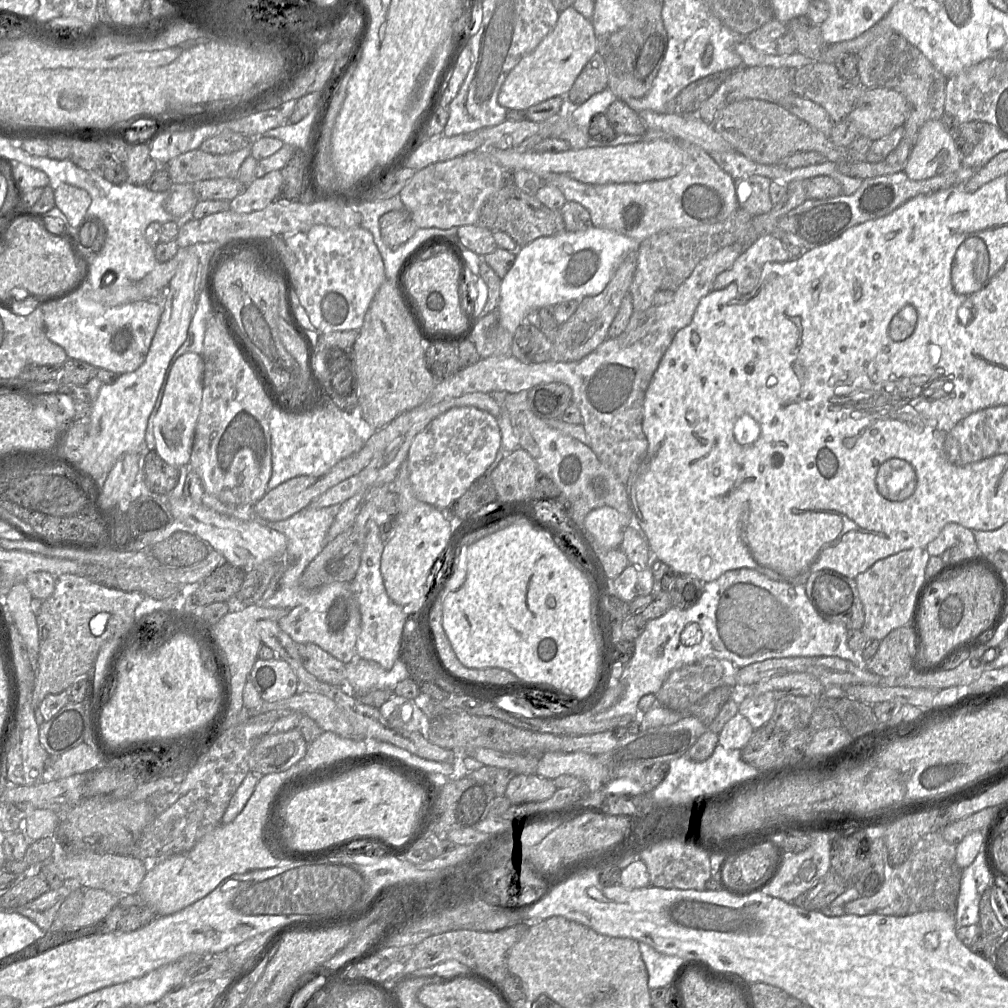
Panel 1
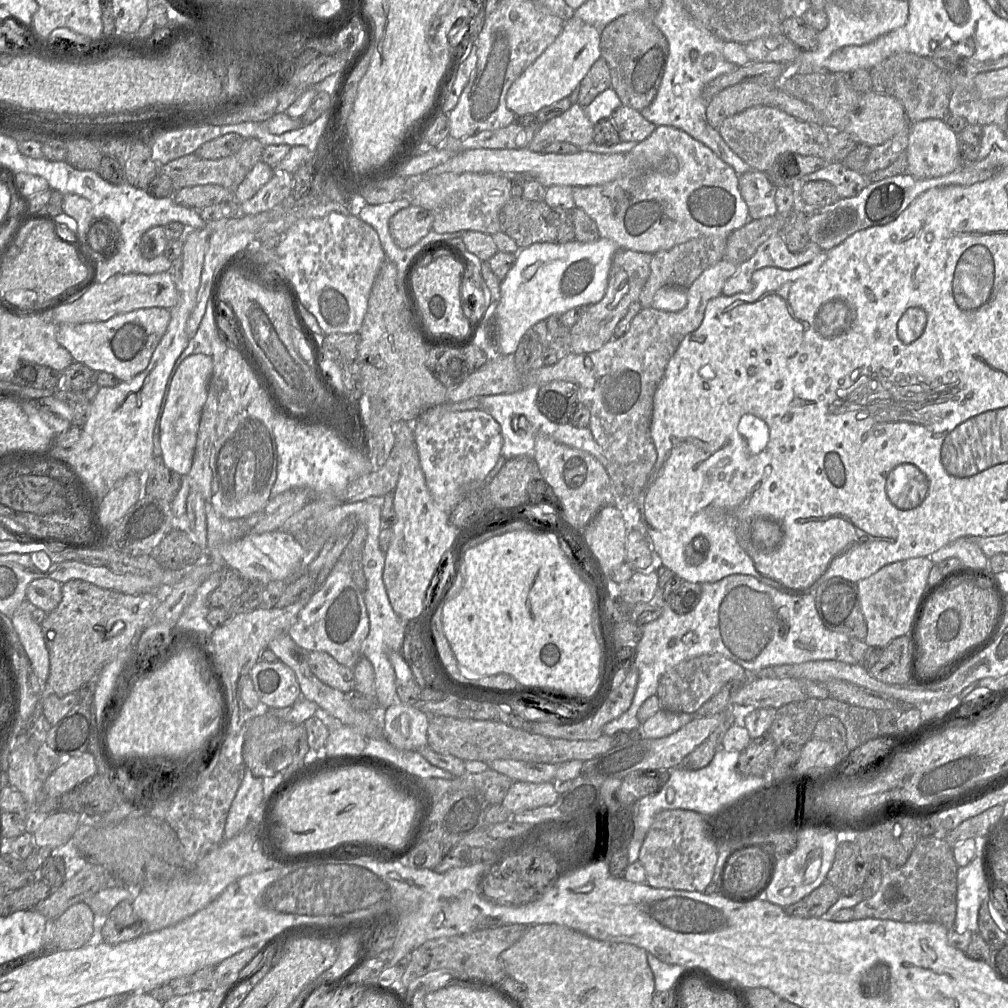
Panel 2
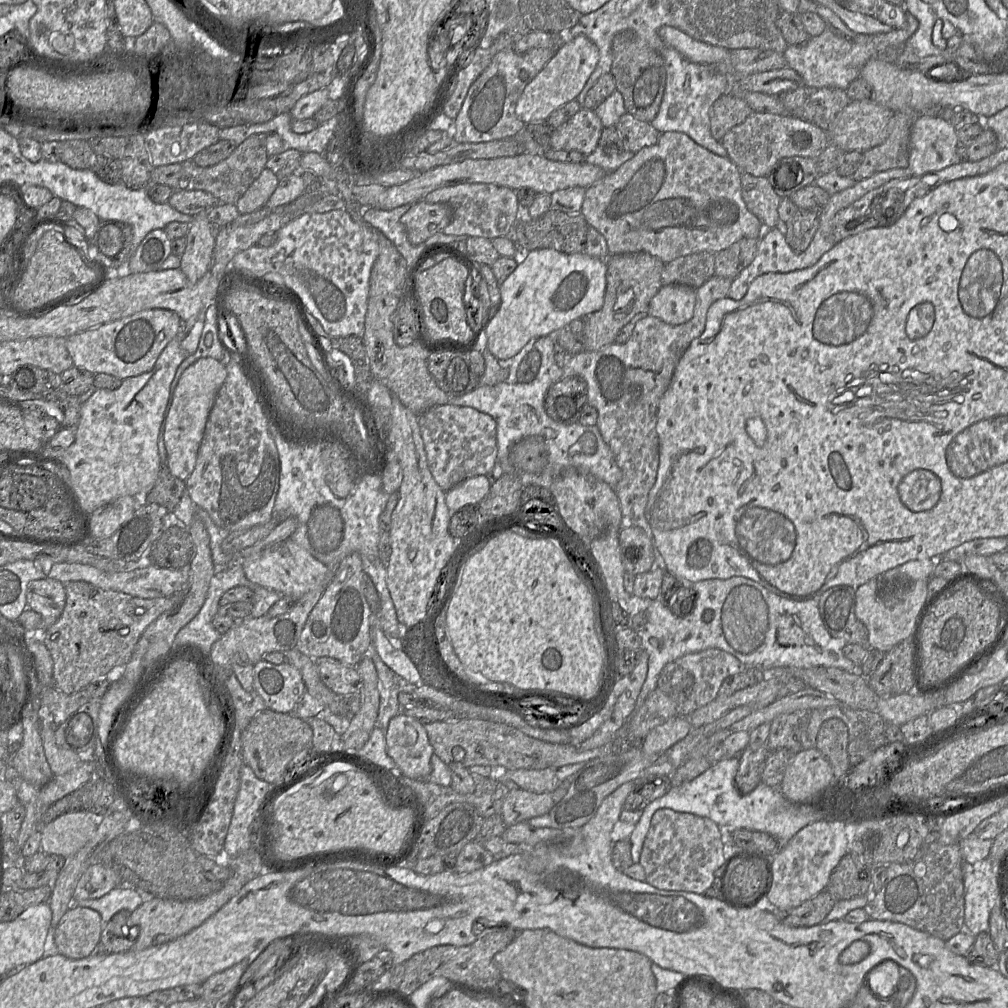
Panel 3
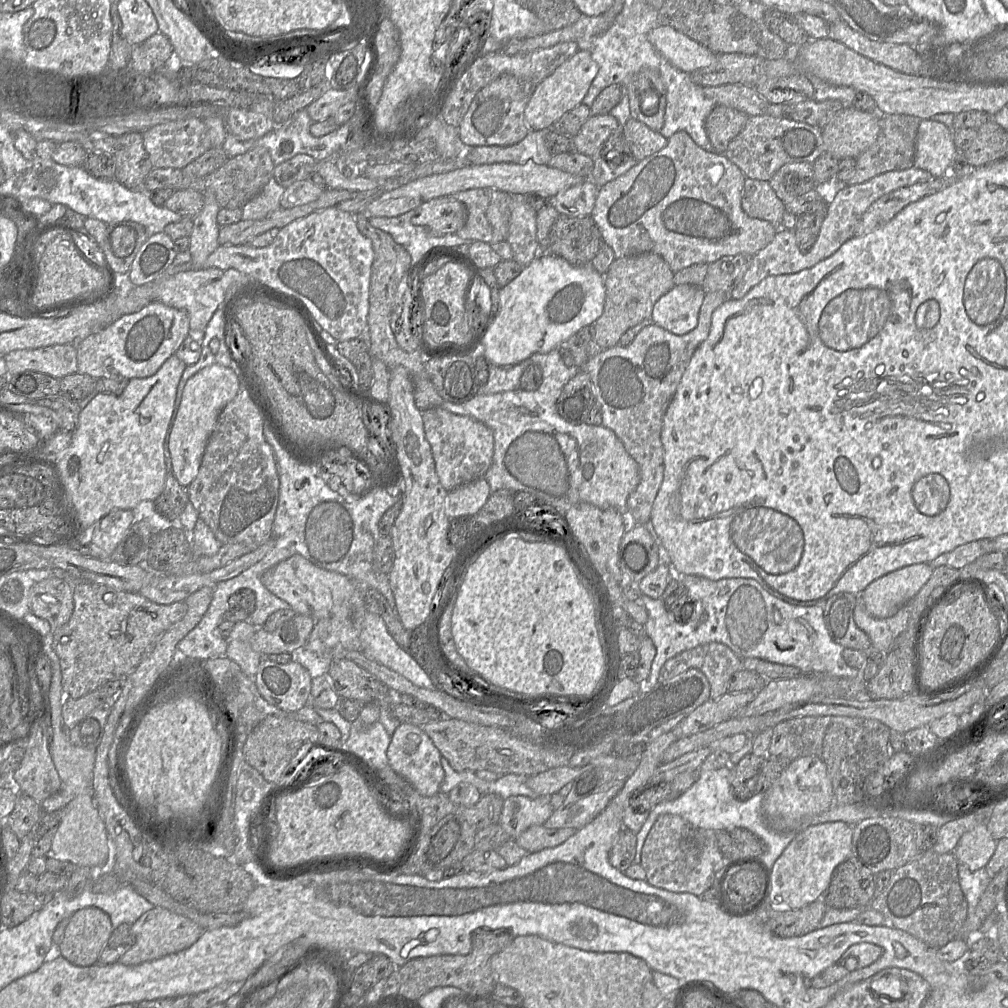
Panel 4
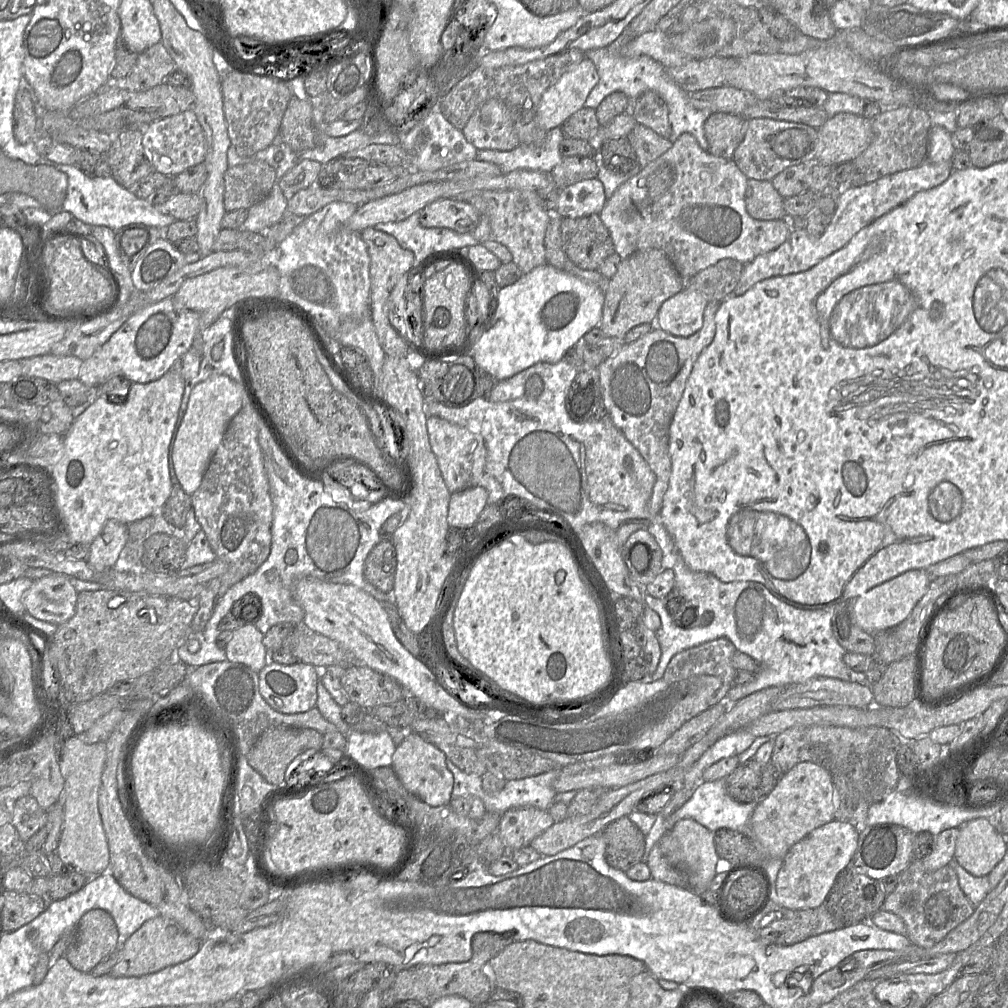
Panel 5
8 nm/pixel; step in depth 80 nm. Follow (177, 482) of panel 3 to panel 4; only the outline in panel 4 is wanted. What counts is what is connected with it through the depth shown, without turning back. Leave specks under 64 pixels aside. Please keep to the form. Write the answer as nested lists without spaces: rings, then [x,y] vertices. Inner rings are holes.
[[[167,472],[164,489],[154,500],[158,512],[169,520],[176,520],[189,501],[187,488]]]

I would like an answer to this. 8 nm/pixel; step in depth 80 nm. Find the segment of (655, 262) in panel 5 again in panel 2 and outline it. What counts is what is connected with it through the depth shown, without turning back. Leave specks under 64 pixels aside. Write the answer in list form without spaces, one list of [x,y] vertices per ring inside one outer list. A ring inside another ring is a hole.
[[[619,250],[613,256],[604,297],[598,303],[580,306],[584,307],[583,313],[570,328],[569,353],[590,353],[614,338],[618,322],[626,315],[629,306],[639,301],[641,291],[650,275],[652,256],[653,254],[634,250]]]

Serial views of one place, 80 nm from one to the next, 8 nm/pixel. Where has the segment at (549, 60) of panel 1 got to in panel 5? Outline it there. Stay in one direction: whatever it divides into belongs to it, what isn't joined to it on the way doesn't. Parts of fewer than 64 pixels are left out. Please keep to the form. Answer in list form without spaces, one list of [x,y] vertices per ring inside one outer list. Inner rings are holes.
[[[586,56],[570,66],[542,95],[537,111],[540,128],[548,131],[561,127],[572,114],[584,107],[597,82],[597,68]]]

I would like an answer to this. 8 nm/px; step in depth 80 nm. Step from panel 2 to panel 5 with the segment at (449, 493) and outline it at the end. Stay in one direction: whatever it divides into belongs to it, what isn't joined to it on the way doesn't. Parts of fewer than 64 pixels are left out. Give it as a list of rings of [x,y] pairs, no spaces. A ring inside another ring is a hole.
[[[438,417],[427,418],[431,449],[437,459],[445,485],[450,493],[478,485],[486,464],[486,445],[480,434]]]

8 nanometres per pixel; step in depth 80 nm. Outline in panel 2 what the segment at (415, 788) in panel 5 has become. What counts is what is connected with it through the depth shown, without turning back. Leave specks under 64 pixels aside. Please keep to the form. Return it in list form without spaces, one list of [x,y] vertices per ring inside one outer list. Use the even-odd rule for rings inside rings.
[[[395,702],[381,714],[384,737],[399,750],[417,751],[428,746],[429,718],[414,706]]]

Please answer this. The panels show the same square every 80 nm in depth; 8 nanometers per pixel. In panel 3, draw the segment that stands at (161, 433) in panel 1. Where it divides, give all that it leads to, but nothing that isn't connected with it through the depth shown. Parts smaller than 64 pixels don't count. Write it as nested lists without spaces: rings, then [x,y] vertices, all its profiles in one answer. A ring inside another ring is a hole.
[[[199,358],[182,373],[165,419],[164,443],[167,467],[179,479],[186,481],[195,468],[199,446],[216,395],[227,377],[225,365],[212,358]]]

